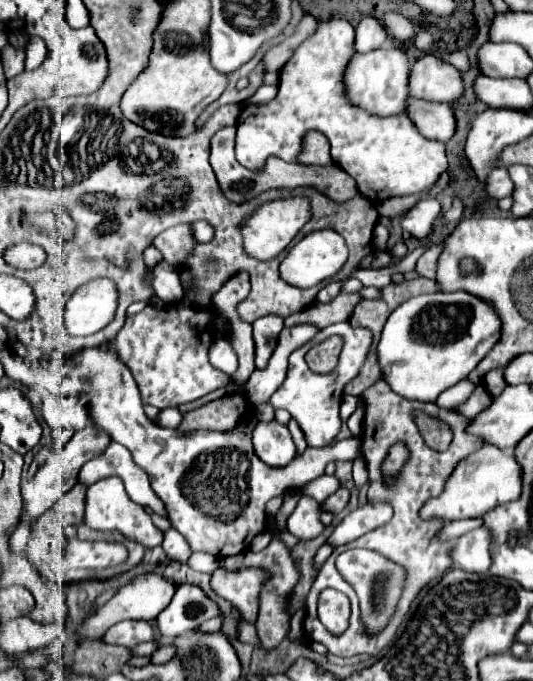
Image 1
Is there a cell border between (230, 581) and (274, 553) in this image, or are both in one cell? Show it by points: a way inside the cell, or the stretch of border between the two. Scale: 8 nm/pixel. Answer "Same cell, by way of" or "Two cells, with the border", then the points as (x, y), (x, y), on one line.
Two cells, with the border (220, 567), (232, 571), (240, 570), (244, 567), (261, 567), (266, 568), (270, 572), (270, 580), (263, 586), (263, 591), (260, 593), (259, 610)

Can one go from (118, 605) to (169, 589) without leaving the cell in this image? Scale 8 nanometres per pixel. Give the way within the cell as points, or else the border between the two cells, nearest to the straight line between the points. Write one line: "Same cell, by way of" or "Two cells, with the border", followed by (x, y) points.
Same cell, by way of (144, 598)

